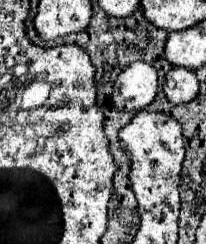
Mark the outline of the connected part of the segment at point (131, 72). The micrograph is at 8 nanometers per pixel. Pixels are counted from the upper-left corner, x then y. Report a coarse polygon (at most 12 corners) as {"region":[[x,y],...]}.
{"region":[[146,62],[120,72],[112,92],[116,110],[142,110],[158,92]]}

